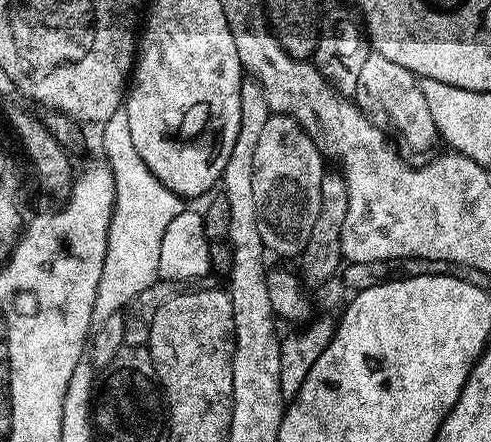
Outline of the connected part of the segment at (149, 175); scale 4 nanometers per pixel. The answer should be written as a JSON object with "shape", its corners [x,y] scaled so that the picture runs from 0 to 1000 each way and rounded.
{"shape":[[[255,247],[240,249],[218,276],[206,278],[208,339],[212,364],[232,400],[232,477],[220,516],[220,561],[212,579],[212,606],[204,615],[204,643],[196,643],[196,688],[187,697],[187,731],[202,733],[220,724],[220,715],[242,708],[263,692],[265,681],[285,661],[305,654],[324,636],[326,548],[340,523],[342,507],[375,473],[373,450],[352,439],[324,403],[285,362],[277,326],[269,326],[269,299],[261,299],[261,262]]]}

